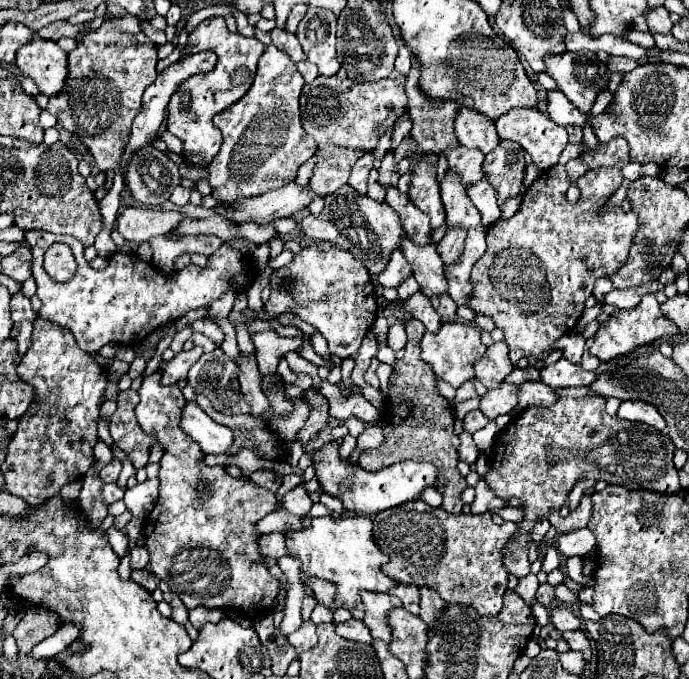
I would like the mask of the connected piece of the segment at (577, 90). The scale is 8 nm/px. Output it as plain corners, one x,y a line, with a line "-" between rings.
567,51
561,55
547,57
545,65
547,73
557,81
565,97
573,101
573,105
583,115
589,117
597,93
607,89
609,85
605,63
599,61
599,57
591,51
577,51
577,53

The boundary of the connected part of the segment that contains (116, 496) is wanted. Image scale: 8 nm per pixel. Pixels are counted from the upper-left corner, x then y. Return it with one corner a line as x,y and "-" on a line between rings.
115,483
113,485
103,485
101,487
101,499
103,499
105,505
121,501
123,499
123,489
119,489

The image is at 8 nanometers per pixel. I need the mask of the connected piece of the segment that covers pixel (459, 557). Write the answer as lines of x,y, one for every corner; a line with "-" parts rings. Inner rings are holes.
411,501
411,503
405,503
405,505
399,505
397,509
387,509
387,511
381,511
375,519
373,519
373,535
377,539
377,545
379,549
389,555
389,563
385,565
385,575
389,575
391,579
395,579
397,583
405,583
405,585
417,585
417,587
429,587
429,589
435,589
447,603
451,605
463,605
463,607
473,607
477,611
479,617
491,617
491,615
497,615
503,607
503,595
507,591
507,571
503,569
503,563
501,563
501,549
505,547
505,543
509,541
509,535
515,533
515,523
503,523
501,527
495,525
491,521
491,513
485,513
485,515
449,515
445,513
441,507
439,509
433,509
429,507
427,503
423,501

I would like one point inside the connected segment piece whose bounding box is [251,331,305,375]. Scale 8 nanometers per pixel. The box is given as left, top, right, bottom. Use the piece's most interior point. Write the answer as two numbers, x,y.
269,348

